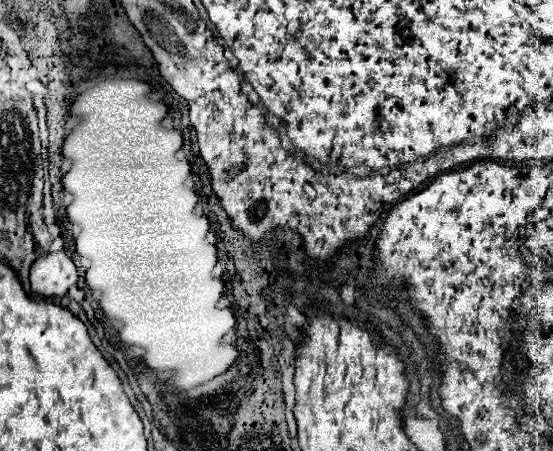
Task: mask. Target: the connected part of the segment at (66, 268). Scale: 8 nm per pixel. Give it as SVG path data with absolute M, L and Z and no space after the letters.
M66 250L48 252L36 258L30 268L30 288L44 298L64 296L76 280L76 266Z

